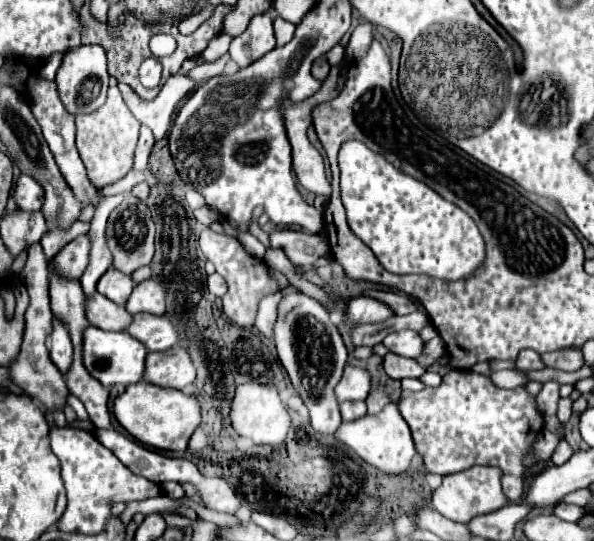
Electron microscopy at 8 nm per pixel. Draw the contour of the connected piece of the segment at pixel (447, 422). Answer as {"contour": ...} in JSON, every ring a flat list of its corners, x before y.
{"contour":[[450,369,444,377,440,387,426,387,418,393,402,391,402,397,398,401,400,413,406,419,406,423,412,429,412,439,416,445,416,451,422,455,424,465,430,473,438,475,450,475,464,469,470,469,474,465,492,465,502,469,502,489,508,501,522,499,524,493,524,467,522,457,530,451,532,443,536,441,540,429,542,429,542,415,536,409,536,401,530,393,524,391,524,387,518,389,500,389,496,387,488,377,478,375,474,371,460,371]]}

